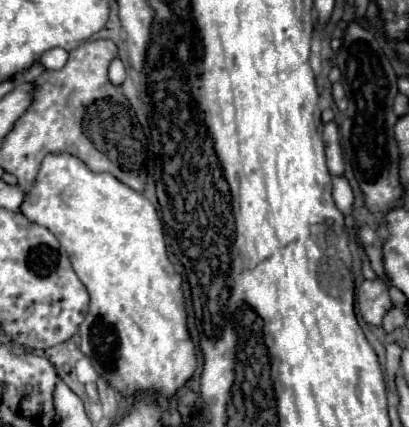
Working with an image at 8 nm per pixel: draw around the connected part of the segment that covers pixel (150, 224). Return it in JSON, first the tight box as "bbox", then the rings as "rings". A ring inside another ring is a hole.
{"bbox":[20,152,196,398],"rings":[[[58,152],[48,154],[36,174],[32,188],[26,192],[20,212],[32,222],[48,228],[68,252],[74,272],[90,294],[90,310],[80,324],[80,348],[92,360],[96,372],[108,380],[122,396],[136,390],[160,388],[168,398],[196,370],[194,344],[188,338],[184,322],[182,276],[178,276],[168,260],[162,222],[156,208],[146,196],[122,184],[110,172],[92,172],[80,158]]]}

